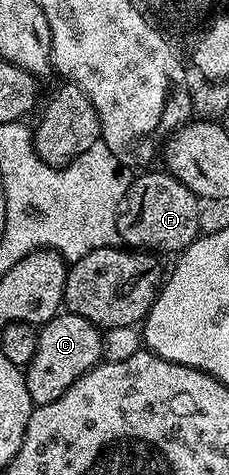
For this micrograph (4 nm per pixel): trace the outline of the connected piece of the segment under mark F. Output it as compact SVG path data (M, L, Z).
M146 170L132 180L120 207L117 208L117 227L120 242L129 249L140 249L150 253L173 251L180 253L190 247L202 234L202 200L197 198L187 185L164 170Z

